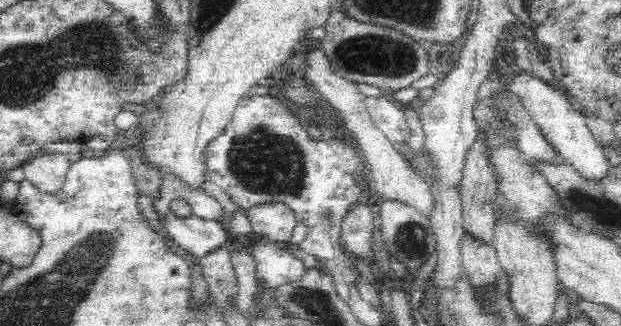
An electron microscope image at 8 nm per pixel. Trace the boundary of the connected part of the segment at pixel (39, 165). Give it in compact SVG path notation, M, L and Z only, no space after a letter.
M41 153L26 161L22 167L28 182L40 192L54 192L64 184L71 164L68 154Z

